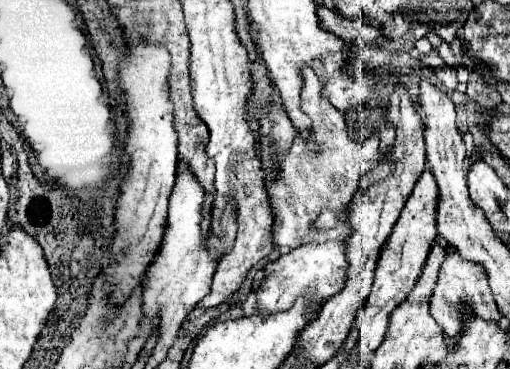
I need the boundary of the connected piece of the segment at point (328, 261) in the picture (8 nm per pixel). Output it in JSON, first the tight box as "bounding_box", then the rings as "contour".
{"bounding_box":[252,241,346,321],"contour":[[[326,241],[290,249],[288,253],[282,253],[276,261],[270,261],[262,269],[262,273],[264,277],[252,287],[252,291],[256,293],[256,313],[276,315],[280,311],[288,311],[298,297],[304,297],[308,303],[304,319],[314,321],[322,303],[326,303],[326,299],[342,289],[346,275],[346,243]]]}

